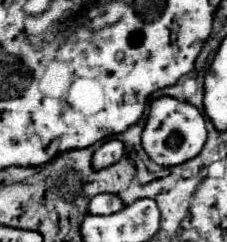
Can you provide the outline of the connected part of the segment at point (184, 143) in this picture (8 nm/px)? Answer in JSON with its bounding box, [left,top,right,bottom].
[143,97,207,165]

